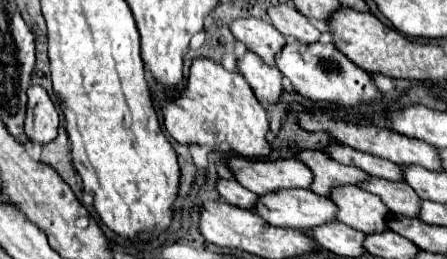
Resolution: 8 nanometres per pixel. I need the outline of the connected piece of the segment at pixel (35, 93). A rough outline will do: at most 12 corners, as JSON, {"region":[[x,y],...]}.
{"region":[[40,85],[28,87],[26,135],[46,145],[56,137],[58,111]]}

